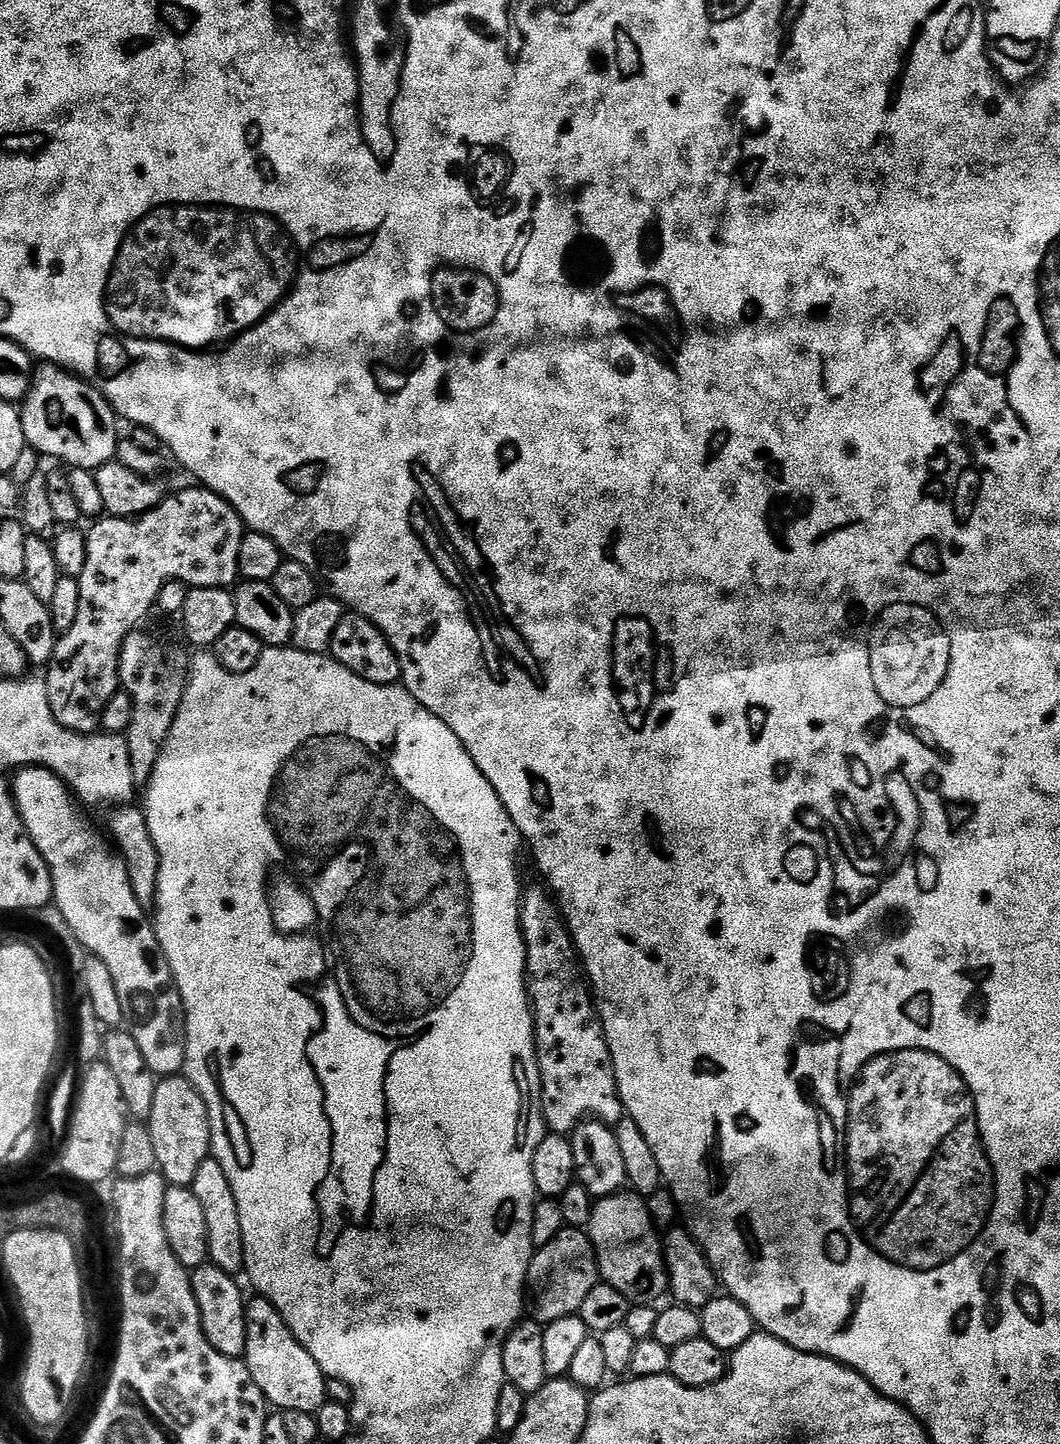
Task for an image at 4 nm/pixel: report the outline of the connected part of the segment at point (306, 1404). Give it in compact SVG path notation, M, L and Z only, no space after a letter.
M256 1294L247 1301L244 1313L246 1314L246 1350L243 1361L248 1365L254 1382L258 1382L258 1390L268 1400L273 1409L289 1412L302 1410L315 1413L328 1401L328 1380L324 1371L310 1358L306 1346L294 1338L290 1326L278 1314L265 1296Z

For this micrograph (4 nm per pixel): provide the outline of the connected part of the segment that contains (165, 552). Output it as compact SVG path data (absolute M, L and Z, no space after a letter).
M195 486L196 488L184 488L181 492L165 495L164 501L156 508L151 508L148 512L135 518L100 518L95 521L96 524L92 529L87 529L86 535L86 566L80 575L80 601L78 602L78 618L74 618L74 626L70 626L70 630L59 633L54 646L54 654L52 661L46 665L48 676L43 677L46 686L46 694L50 702L50 710L54 710L54 718L58 718L58 722L62 726L66 726L66 730L74 730L81 734L92 734L100 728L102 722L102 714L106 702L121 687L120 682L120 648L124 644L124 639L128 637L132 631L139 629L140 624L148 616L148 611L156 608L156 599L158 598L158 590L162 590L162 586L166 586L166 582L171 580L180 580L193 588L227 588L231 589L237 583L240 576L240 551L242 550L242 542L246 533L246 525L240 519L240 515L226 503L217 492L212 492L209 488L203 486Z

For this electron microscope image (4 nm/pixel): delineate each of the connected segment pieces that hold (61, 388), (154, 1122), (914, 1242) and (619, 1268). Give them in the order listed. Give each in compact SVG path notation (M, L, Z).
M44 362L33 371L32 384L28 387L28 395L24 397L20 408L20 421L28 446L35 448L41 457L53 456L54 459L61 460L68 464L69 469L95 470L116 459L118 417L108 405L108 400L92 385L84 383L79 376L73 376L71 372L65 372L54 364Z
M165 1076L157 1083L154 1107L150 1110L150 1118L146 1123L154 1142L154 1158L160 1175L171 1186L187 1188L192 1185L194 1174L198 1174L198 1166L209 1159L212 1131L206 1102L202 1102L202 1094L198 1094L198 1090L192 1087L187 1076Z
M975 1119L963 1120L958 1126L954 1126L954 1130L950 1130L950 1134L941 1142L939 1152L925 1168L920 1181L912 1187L912 1193L900 1203L900 1209L880 1229L875 1237L874 1247L890 1262L904 1268L915 1268L918 1272L942 1266L962 1254L977 1240L980 1231L988 1223L993 1199L992 1164L984 1151L984 1141L980 1139L980 1127L976 1125Z
M621 1190L612 1196L601 1196L593 1203L588 1237L596 1251L600 1279L614 1286L636 1304L655 1305L668 1292L668 1267L664 1261L664 1246L656 1223L650 1218L645 1197L631 1190Z

